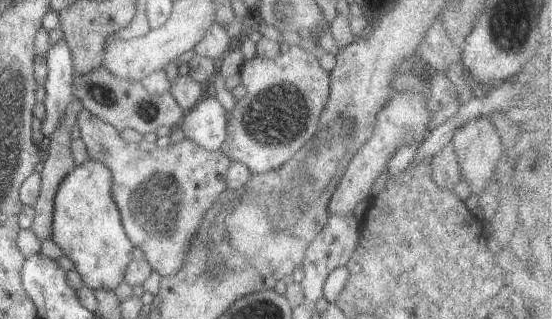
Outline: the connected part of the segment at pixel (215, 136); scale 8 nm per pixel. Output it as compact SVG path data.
M215 97L199 100L178 122L185 138L206 150L218 150L226 136L227 109Z

